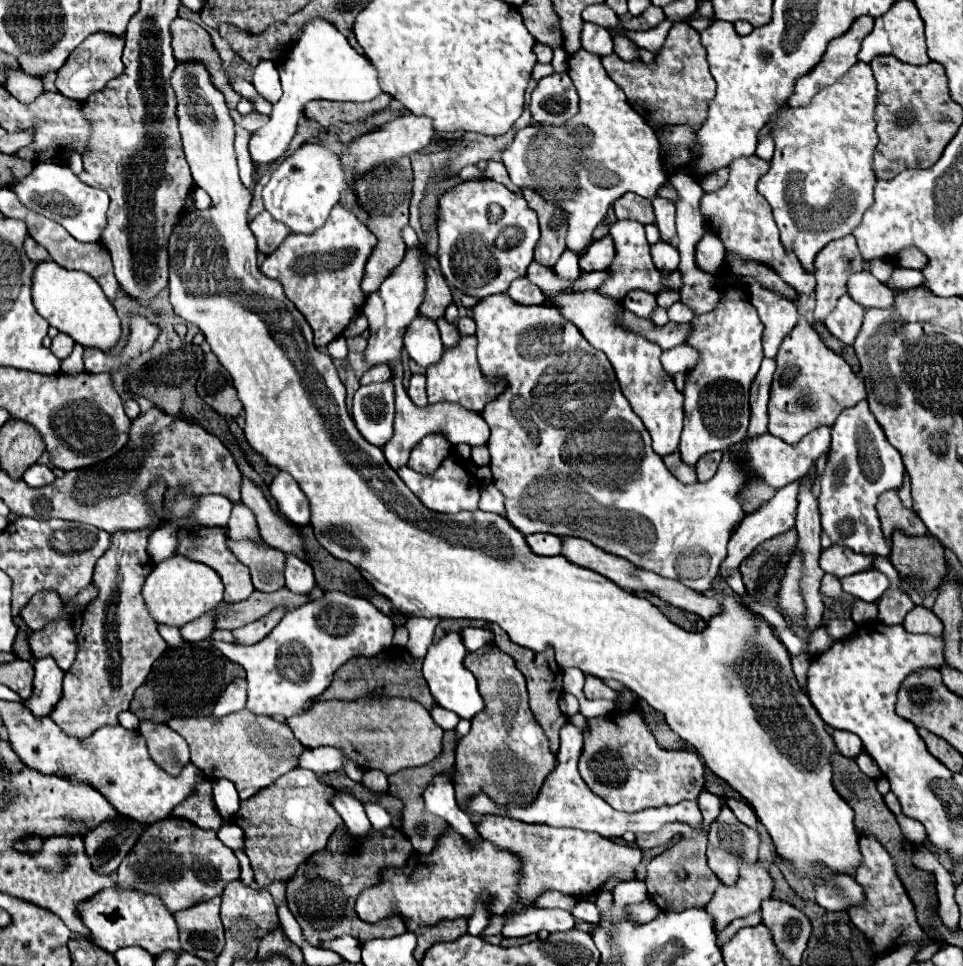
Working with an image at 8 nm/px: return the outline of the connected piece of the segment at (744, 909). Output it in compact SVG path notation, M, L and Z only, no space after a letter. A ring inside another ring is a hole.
M740 862L740 878L736 884L720 884L708 902L708 912L718 920L718 932L732 920L750 916L760 904L772 898L774 880L760 862Z

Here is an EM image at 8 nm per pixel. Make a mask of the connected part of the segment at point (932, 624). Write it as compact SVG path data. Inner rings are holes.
M916 606L906 614L904 628L916 634L930 634L936 638L942 636L942 622L936 618L936 614L930 608L924 606Z

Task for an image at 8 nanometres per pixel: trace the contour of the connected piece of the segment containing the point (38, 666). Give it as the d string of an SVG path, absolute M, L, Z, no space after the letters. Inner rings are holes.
M44 656L34 662L34 672L34 694L24 704L34 716L48 716L52 706L60 700L64 670L60 670L50 656Z

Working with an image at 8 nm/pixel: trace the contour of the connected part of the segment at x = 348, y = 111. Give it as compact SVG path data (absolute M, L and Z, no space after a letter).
M378 94L368 102L330 102L330 100L312 100L304 108L304 114L322 126L334 126L336 122L354 122L362 120L374 112L384 110L392 100L390 94Z

